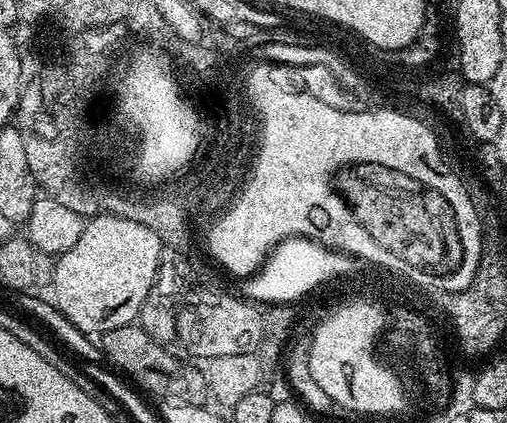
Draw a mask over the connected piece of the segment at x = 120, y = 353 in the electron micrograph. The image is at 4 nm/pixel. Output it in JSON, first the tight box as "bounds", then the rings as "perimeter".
{"bounds":[100,325,206,407],"perimeter":[[[131,325],[103,333],[100,343],[107,361],[115,363],[135,383],[135,388],[150,387],[150,391],[158,391],[158,395],[163,395],[167,403],[179,403],[185,407],[206,407],[206,371],[193,362],[190,364],[177,359],[172,352],[165,351],[144,328],[138,326]]]}

